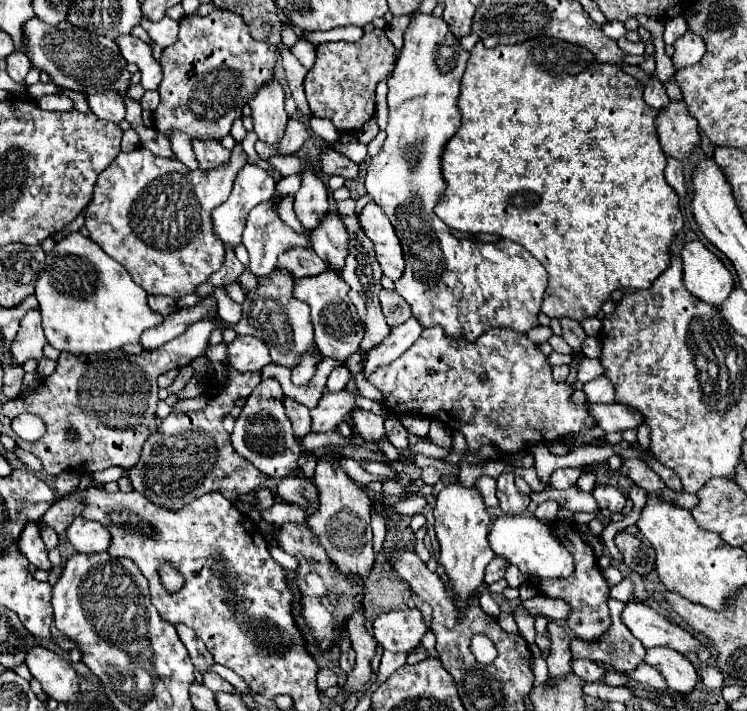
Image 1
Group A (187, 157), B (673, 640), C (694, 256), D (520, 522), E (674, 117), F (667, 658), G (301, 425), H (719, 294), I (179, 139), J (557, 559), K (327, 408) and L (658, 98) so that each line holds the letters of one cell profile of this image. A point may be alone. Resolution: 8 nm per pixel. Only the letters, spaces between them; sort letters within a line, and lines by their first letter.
A I
B
C H
D J
E
F
G
K
L

